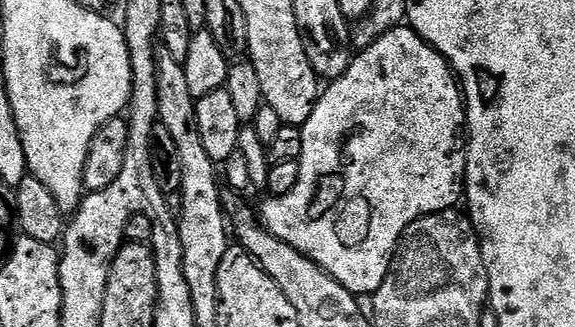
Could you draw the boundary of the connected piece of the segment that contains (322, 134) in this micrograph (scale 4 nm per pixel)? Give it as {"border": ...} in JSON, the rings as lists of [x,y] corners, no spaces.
{"border":[[[395,26],[387,34],[383,34],[371,46],[360,49],[349,63],[349,69],[339,79],[332,81],[329,88],[317,97],[317,105],[313,107],[311,118],[300,125],[301,156],[297,160],[299,166],[299,182],[291,186],[291,190],[282,196],[269,196],[259,207],[259,219],[266,230],[275,234],[283,242],[287,242],[302,252],[311,262],[315,262],[335,282],[342,284],[348,292],[358,298],[368,297],[383,286],[383,278],[387,278],[389,264],[397,251],[397,244],[407,229],[420,216],[430,216],[432,212],[447,212],[462,195],[465,186],[465,148],[463,133],[466,131],[465,102],[460,83],[449,63],[446,62],[427,41],[408,26]]]}

